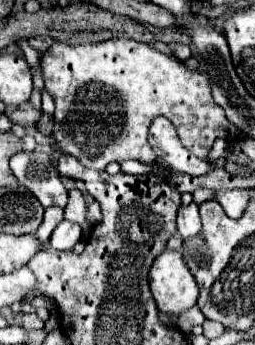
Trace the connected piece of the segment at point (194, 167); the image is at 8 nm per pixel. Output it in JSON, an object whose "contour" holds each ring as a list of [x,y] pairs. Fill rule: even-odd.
{"contour":[[[157,116],[149,128],[149,144],[155,150],[155,154],[173,170],[183,172],[189,176],[205,176],[213,170],[213,164],[197,158],[187,148],[183,148],[175,126],[171,120]]]}

